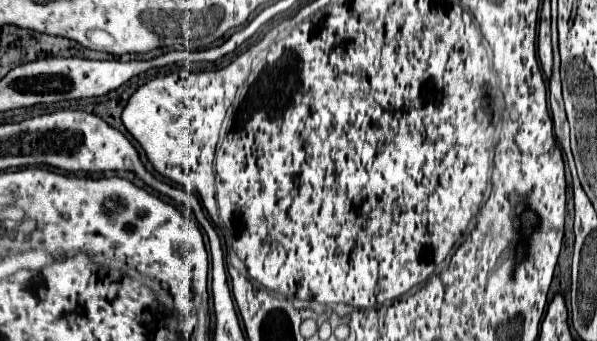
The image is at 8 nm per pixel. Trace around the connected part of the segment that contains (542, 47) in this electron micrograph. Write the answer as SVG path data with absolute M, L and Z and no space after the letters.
M540 18L538 24L538 58L540 58L540 66L546 74L546 78L550 76L550 68L552 68L552 44L550 44L550 18Z

